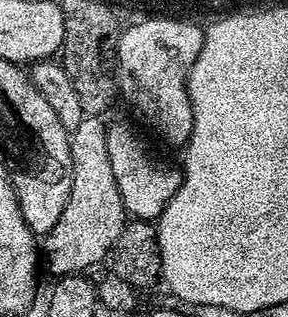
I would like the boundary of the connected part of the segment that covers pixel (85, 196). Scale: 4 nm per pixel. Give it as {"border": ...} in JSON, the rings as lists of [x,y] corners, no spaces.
{"border":[[[86,114],[83,122],[70,135],[69,149],[71,150],[71,162],[73,163],[73,181],[71,182],[71,194],[67,198],[67,206],[63,206],[63,214],[59,214],[59,222],[46,236],[43,237],[43,260],[49,263],[49,268],[54,272],[54,277],[85,274],[93,268],[101,259],[112,253],[119,234],[125,229],[127,213],[119,186],[115,182],[115,170],[111,170],[111,158],[107,155],[107,127],[106,121],[100,115]]]}

